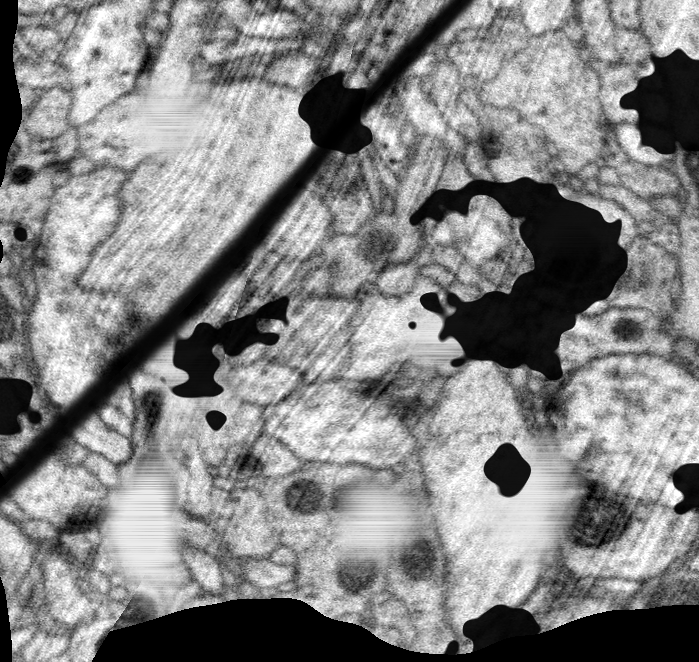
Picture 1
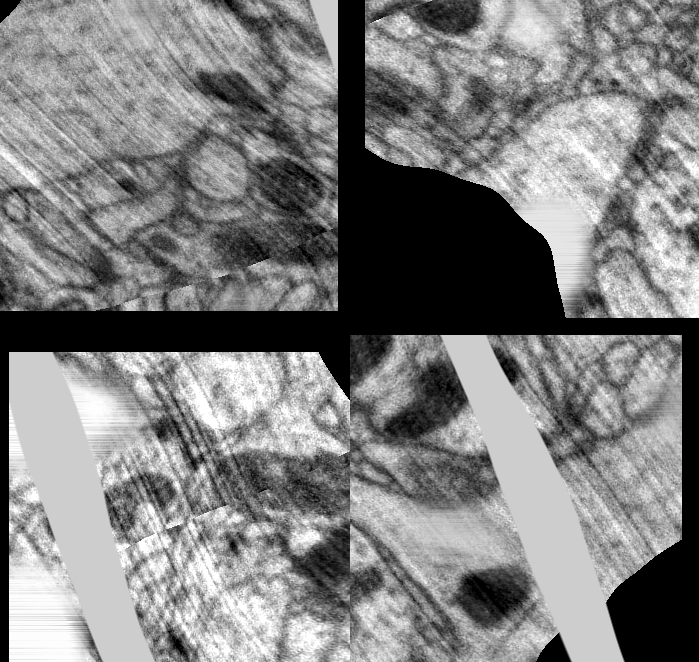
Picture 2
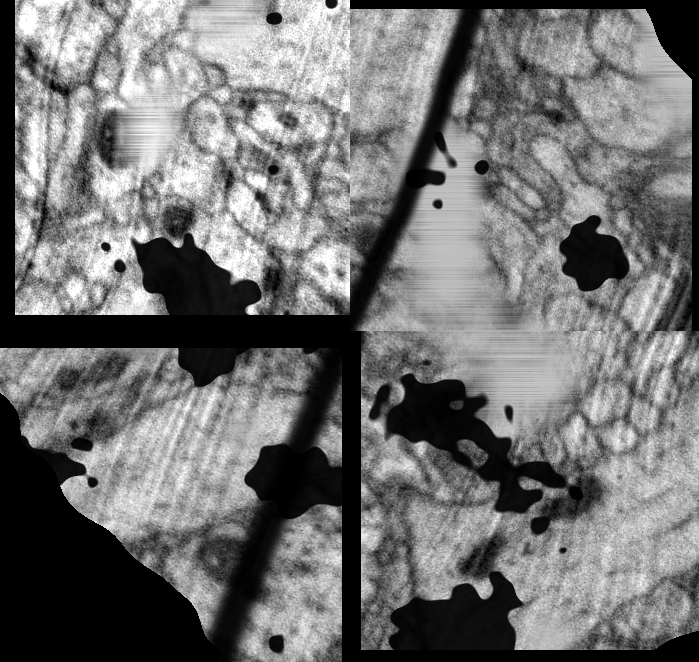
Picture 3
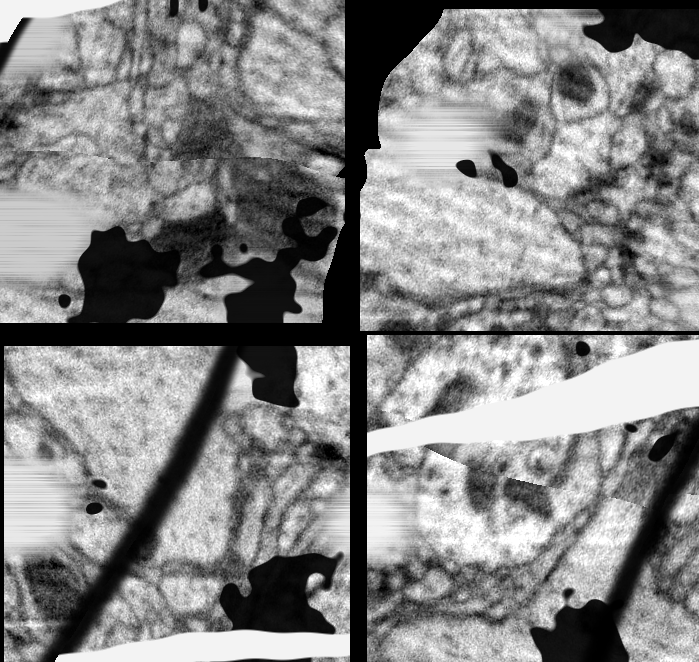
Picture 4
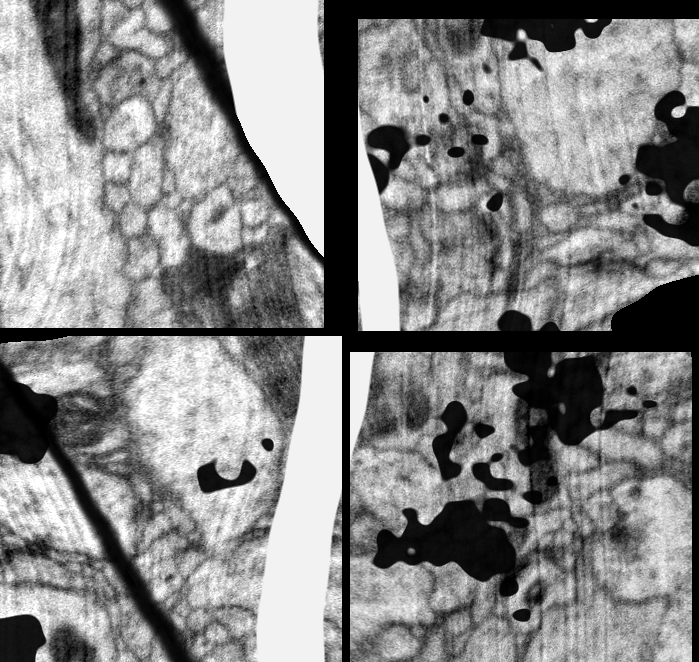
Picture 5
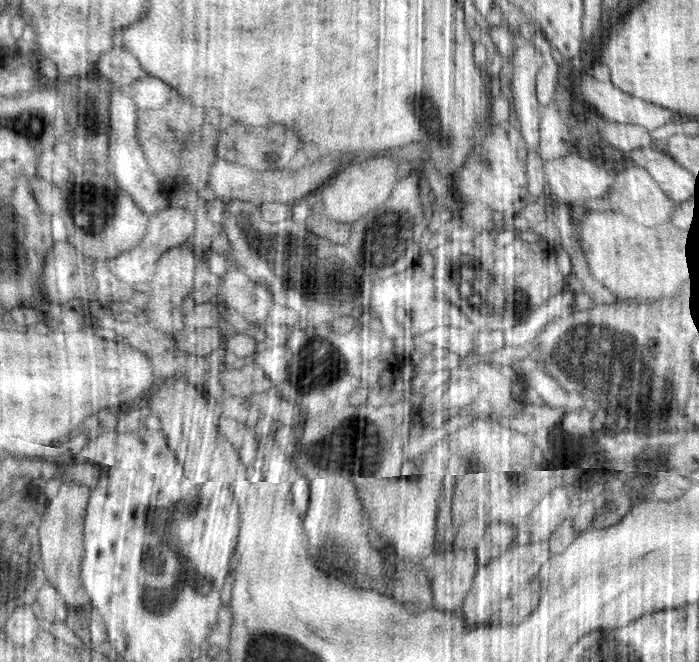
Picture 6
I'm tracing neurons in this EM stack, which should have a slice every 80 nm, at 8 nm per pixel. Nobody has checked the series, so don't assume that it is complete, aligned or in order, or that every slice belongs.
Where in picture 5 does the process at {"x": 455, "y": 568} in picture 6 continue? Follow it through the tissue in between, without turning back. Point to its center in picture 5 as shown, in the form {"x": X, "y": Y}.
{"x": 131, "y": 123}

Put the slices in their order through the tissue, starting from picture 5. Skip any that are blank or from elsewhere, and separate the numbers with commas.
5, 1, 3, 4, 2, 6

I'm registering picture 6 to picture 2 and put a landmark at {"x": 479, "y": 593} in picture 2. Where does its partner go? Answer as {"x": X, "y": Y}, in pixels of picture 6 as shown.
{"x": 271, "y": 652}

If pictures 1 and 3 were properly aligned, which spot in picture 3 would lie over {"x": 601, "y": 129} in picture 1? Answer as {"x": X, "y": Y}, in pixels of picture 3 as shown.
{"x": 575, "y": 393}

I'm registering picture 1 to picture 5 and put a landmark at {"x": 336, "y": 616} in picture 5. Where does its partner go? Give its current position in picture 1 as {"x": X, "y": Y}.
{"x": 446, "y": 279}

